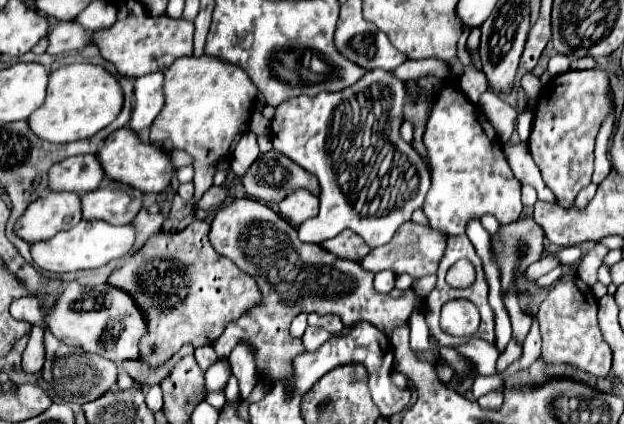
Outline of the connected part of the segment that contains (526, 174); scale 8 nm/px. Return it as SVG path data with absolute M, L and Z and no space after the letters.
M506 141L502 143L502 149L506 153L506 159L516 175L516 179L524 185L532 185L536 191L538 191L538 199L540 201L550 201L550 203L556 203L556 195L550 191L550 187L542 181L542 175L540 175L540 169L534 165L534 159L526 147L524 141L520 143L512 143L512 141Z

